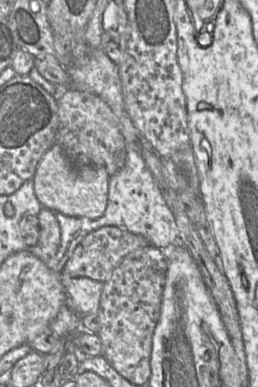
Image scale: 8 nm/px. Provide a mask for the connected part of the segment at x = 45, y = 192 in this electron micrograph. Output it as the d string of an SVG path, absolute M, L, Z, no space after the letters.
M54 144L40 159L32 178L34 193L42 205L71 217L100 218L106 209L110 176L102 167L74 167L59 144Z

